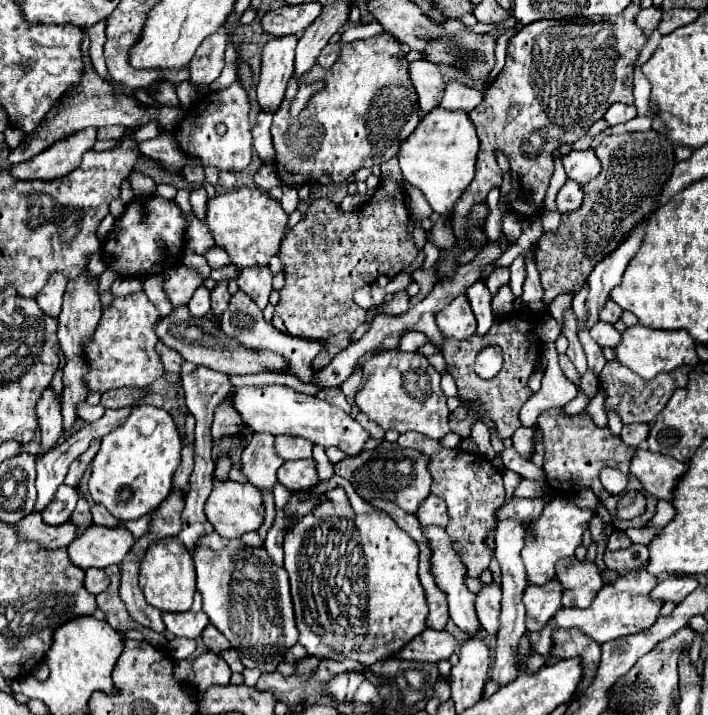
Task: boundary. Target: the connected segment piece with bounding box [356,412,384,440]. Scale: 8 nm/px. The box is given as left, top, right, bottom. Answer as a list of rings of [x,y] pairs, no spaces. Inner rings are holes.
[[[362,412],[356,416],[356,420],[358,420],[358,422],[360,422],[360,424],[362,424],[362,426],[364,426],[364,428],[366,428],[370,434],[372,434],[372,438],[376,438],[376,440],[384,440],[384,430],[382,430],[382,428],[380,428],[376,422],[368,420],[368,418],[366,418]]]

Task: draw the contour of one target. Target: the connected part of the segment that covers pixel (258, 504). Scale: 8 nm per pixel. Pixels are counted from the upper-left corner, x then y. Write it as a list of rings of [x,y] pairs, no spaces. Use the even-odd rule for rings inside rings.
[[[232,480],[216,482],[212,488],[212,494],[206,500],[206,516],[222,538],[240,538],[242,534],[258,530],[264,524],[262,494],[252,484],[238,484]]]

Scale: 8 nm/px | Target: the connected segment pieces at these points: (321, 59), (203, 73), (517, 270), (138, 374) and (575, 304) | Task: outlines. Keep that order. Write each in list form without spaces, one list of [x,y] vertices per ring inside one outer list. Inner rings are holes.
[[[340,42],[324,46],[324,50],[320,52],[320,56],[316,58],[316,64],[318,64],[318,66],[322,66],[322,68],[330,68],[330,66],[336,62],[338,54],[340,54],[340,46],[342,46]]]
[[[224,26],[216,30],[216,34],[210,34],[204,38],[200,48],[196,50],[196,56],[190,62],[190,76],[194,84],[210,84],[214,82],[222,68],[224,68],[224,50],[228,44],[228,34]]]
[[[518,256],[512,266],[510,266],[510,290],[512,290],[512,296],[518,300],[522,296],[522,284],[524,284],[524,278],[526,278],[526,264],[524,264],[524,258]]]
[[[142,290],[124,298],[114,298],[110,306],[102,310],[94,336],[84,342],[84,358],[88,362],[88,372],[84,374],[86,390],[102,394],[122,386],[142,388],[158,380],[164,374],[164,366],[156,352],[158,336],[154,326],[158,320],[162,320],[160,312]]]
[[[584,284],[584,288],[582,288],[582,290],[574,296],[574,300],[572,300],[572,308],[576,308],[576,312],[578,312],[578,326],[584,324],[582,314],[584,314],[584,294],[586,294],[586,290],[588,290],[588,286]]]

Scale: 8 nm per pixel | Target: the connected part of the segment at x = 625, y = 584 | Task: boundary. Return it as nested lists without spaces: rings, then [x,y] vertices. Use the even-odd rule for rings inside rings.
[[[642,566],[640,570],[630,572],[626,576],[618,576],[618,580],[614,584],[606,584],[598,592],[598,596],[594,598],[590,608],[584,608],[584,610],[582,608],[560,608],[558,618],[550,620],[550,624],[542,632],[528,634],[532,650],[542,654],[544,658],[550,658],[554,628],[578,628],[578,630],[584,630],[584,634],[588,634],[598,644],[604,644],[608,640],[616,640],[620,636],[628,636],[628,634],[648,630],[656,622],[656,618],[660,616],[660,606],[664,604],[662,600],[652,600],[650,598],[650,592],[654,590],[656,584],[658,584],[658,578],[648,574],[646,566]]]

